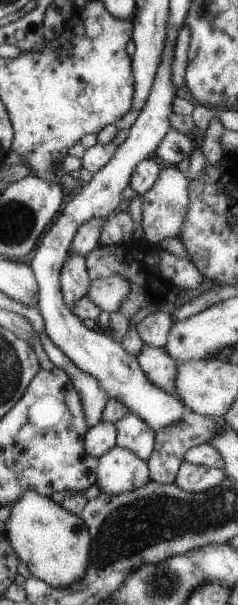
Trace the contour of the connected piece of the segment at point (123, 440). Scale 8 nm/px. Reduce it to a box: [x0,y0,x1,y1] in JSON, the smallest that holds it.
[114,415,155,461]

